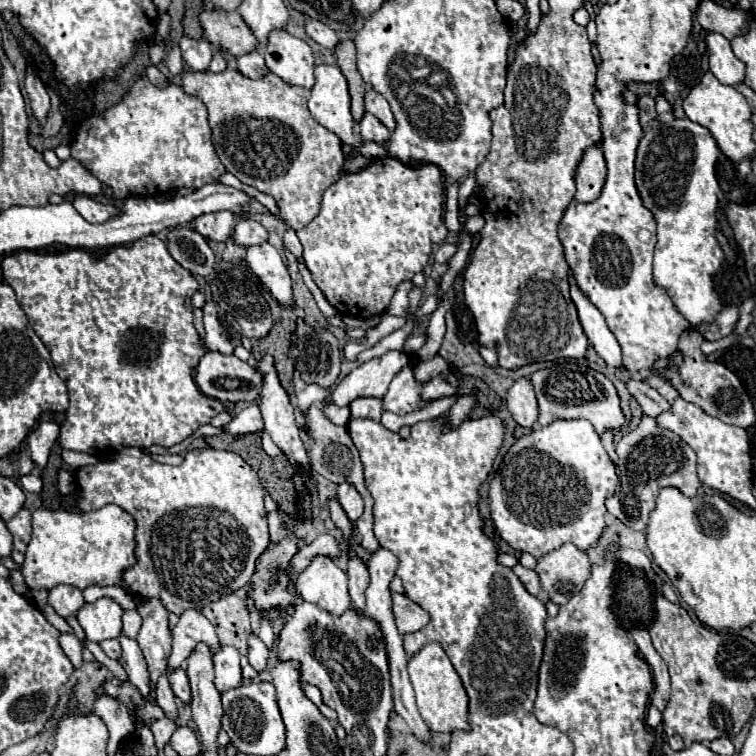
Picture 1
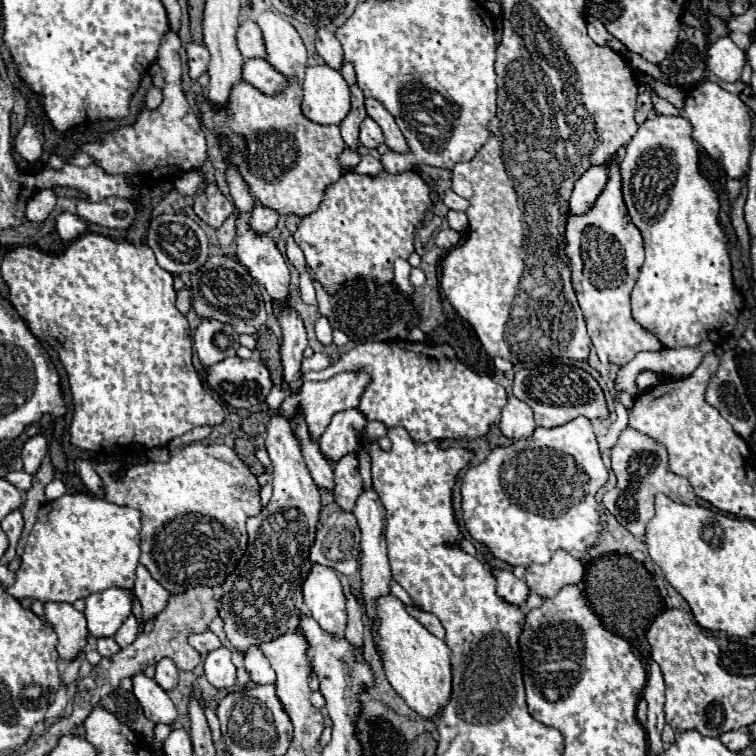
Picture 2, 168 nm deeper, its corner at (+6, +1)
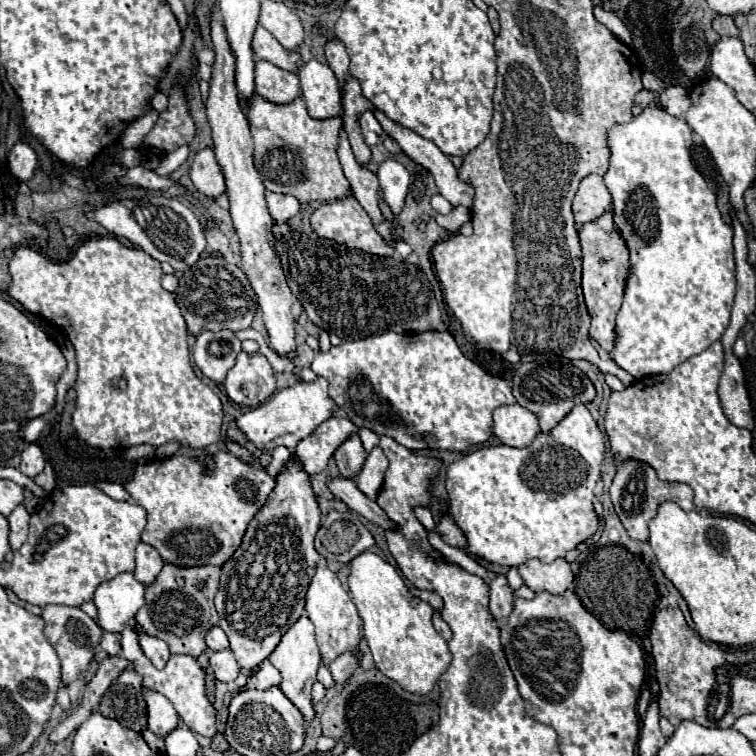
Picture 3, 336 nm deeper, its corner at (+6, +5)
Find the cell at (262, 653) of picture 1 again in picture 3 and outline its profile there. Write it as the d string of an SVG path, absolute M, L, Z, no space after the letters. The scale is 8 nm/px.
M264 660L264 664L260 664L260 668L250 676L250 682L258 690L268 690L280 684L280 672L270 664L270 660Z

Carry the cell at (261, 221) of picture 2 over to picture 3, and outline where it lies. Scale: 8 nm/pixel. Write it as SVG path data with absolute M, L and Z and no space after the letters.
M268 192L266 200L268 200L268 210L270 210L274 220L288 222L290 218L294 218L300 212L300 202L292 194Z

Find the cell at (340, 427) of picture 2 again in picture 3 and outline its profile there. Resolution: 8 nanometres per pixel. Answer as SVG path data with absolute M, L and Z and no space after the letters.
M332 416L322 422L308 438L296 444L292 458L302 464L306 474L320 474L328 466L334 450L356 430L358 428L346 416Z

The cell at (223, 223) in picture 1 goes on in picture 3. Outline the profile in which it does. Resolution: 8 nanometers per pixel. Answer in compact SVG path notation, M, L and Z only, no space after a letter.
M206 146L204 150L200 150L194 156L192 166L190 166L190 178L192 178L194 186L202 194L206 194L208 198L220 196L226 190L226 186L224 186L224 174L222 174L220 164L216 162L212 146Z

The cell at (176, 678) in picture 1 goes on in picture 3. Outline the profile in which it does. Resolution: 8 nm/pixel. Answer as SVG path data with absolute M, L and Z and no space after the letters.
M130 620L130 628L138 634L138 644L142 648L142 652L150 658L152 664L156 664L156 668L164 668L164 664L168 662L168 656L170 656L170 650L168 650L168 644L156 636L150 636L146 632L140 632L136 622Z

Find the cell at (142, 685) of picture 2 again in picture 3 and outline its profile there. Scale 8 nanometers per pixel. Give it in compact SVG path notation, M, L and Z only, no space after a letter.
M144 690L144 698L148 704L148 730L160 738L166 738L178 726L176 710L166 696L160 696L160 692Z

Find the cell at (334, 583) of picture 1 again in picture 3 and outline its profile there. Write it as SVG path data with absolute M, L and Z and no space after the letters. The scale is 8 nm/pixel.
M320 564L316 568L316 574L312 576L312 582L308 586L306 614L312 620L312 624L316 626L316 642L320 648L322 664L328 666L330 662L334 662L344 652L352 652L358 660L362 660L362 652L360 652L362 620L358 616L358 610L356 610L352 598L348 596L348 592L344 590L344 586L336 578L336 574L324 564Z

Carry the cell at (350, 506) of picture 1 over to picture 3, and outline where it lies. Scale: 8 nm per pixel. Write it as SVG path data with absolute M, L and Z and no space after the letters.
M358 434L348 436L334 452L334 460L342 472L342 476L346 478L354 478L356 472L360 472L364 460L366 460L366 450L360 442Z

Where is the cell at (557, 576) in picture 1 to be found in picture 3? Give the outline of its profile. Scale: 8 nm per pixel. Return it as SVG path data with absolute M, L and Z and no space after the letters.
M536 558L518 566L518 574L522 576L524 584L534 592L550 592L550 594L564 594L572 586L572 572L570 564L564 558L558 558L550 564L544 564Z

